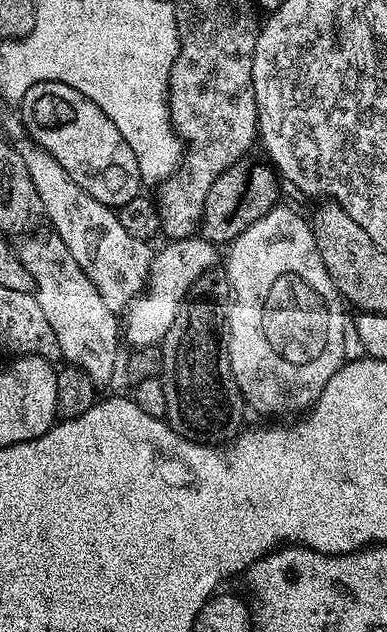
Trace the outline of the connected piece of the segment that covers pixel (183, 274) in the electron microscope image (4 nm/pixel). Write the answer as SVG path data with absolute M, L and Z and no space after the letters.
M189 236L165 241L165 246L153 253L146 270L146 281L131 302L122 311L122 338L132 348L137 346L155 347L163 343L166 332L176 315L177 305L184 300L184 295L192 283L217 265L216 250L213 243L199 236Z

